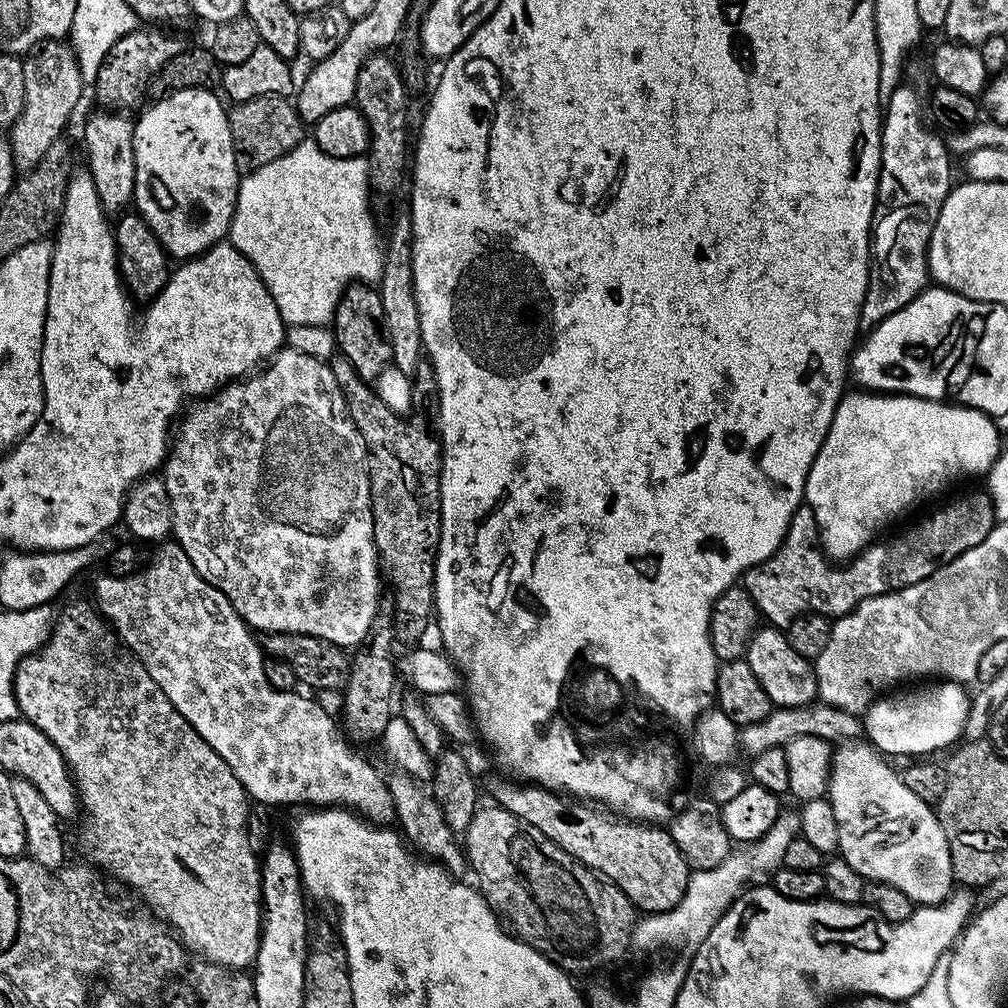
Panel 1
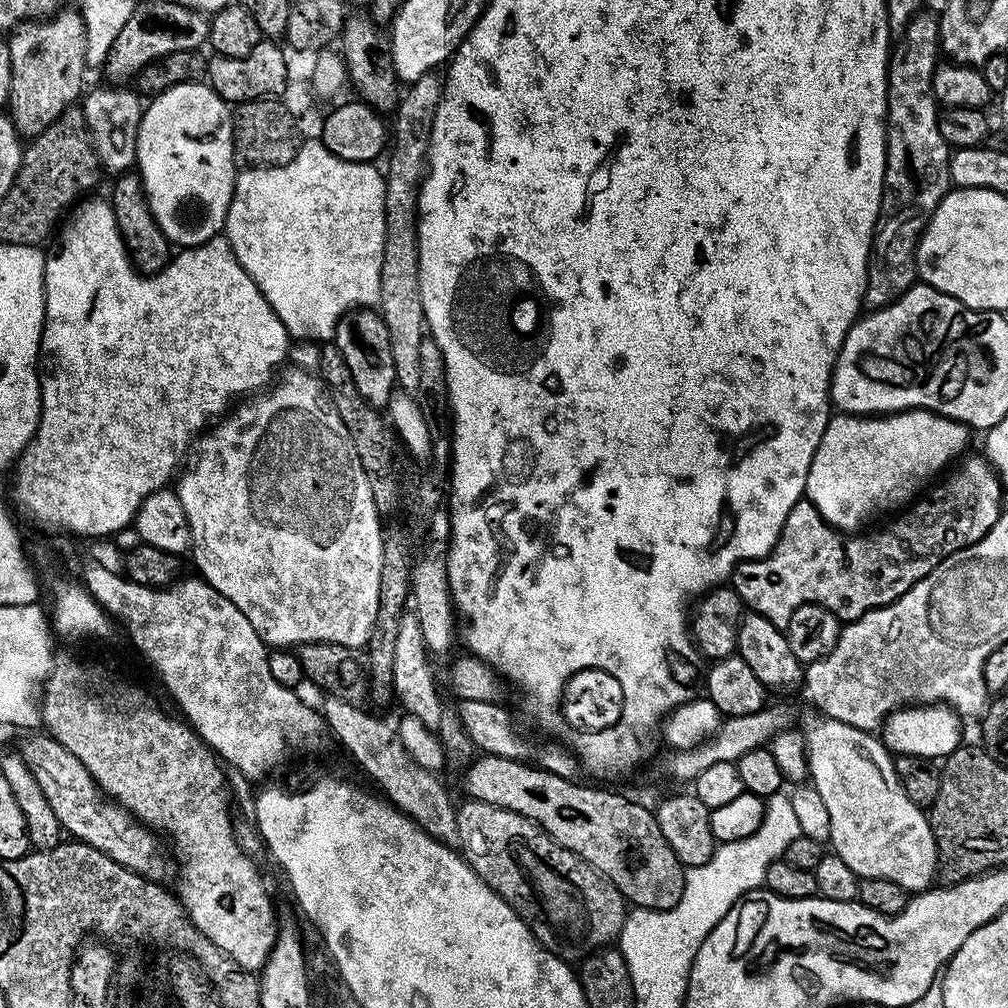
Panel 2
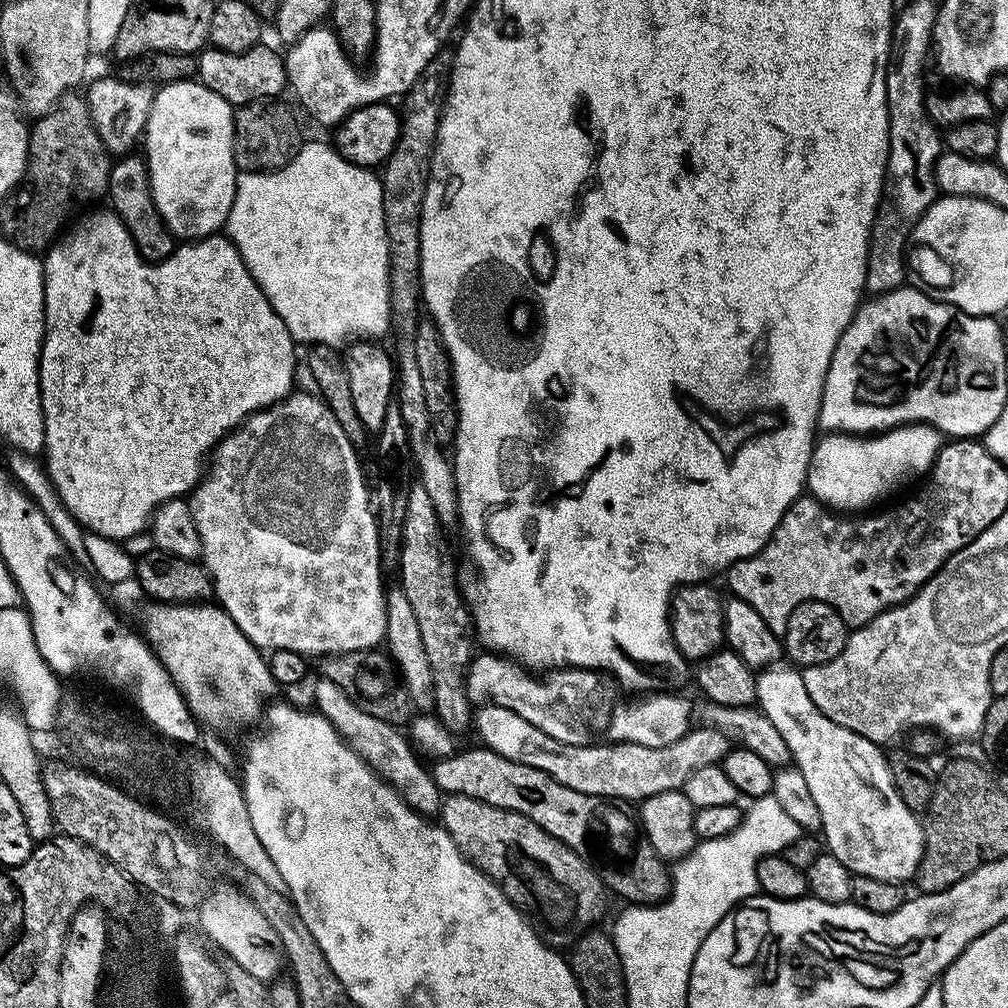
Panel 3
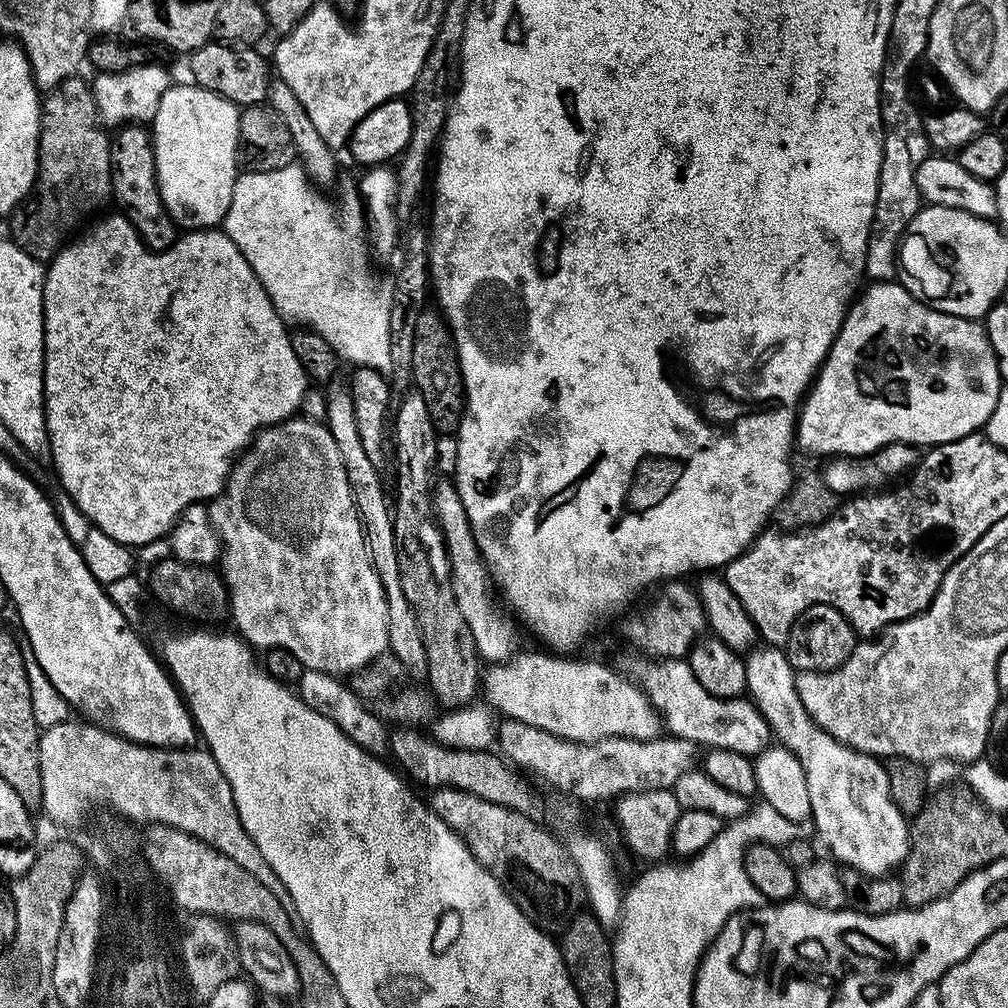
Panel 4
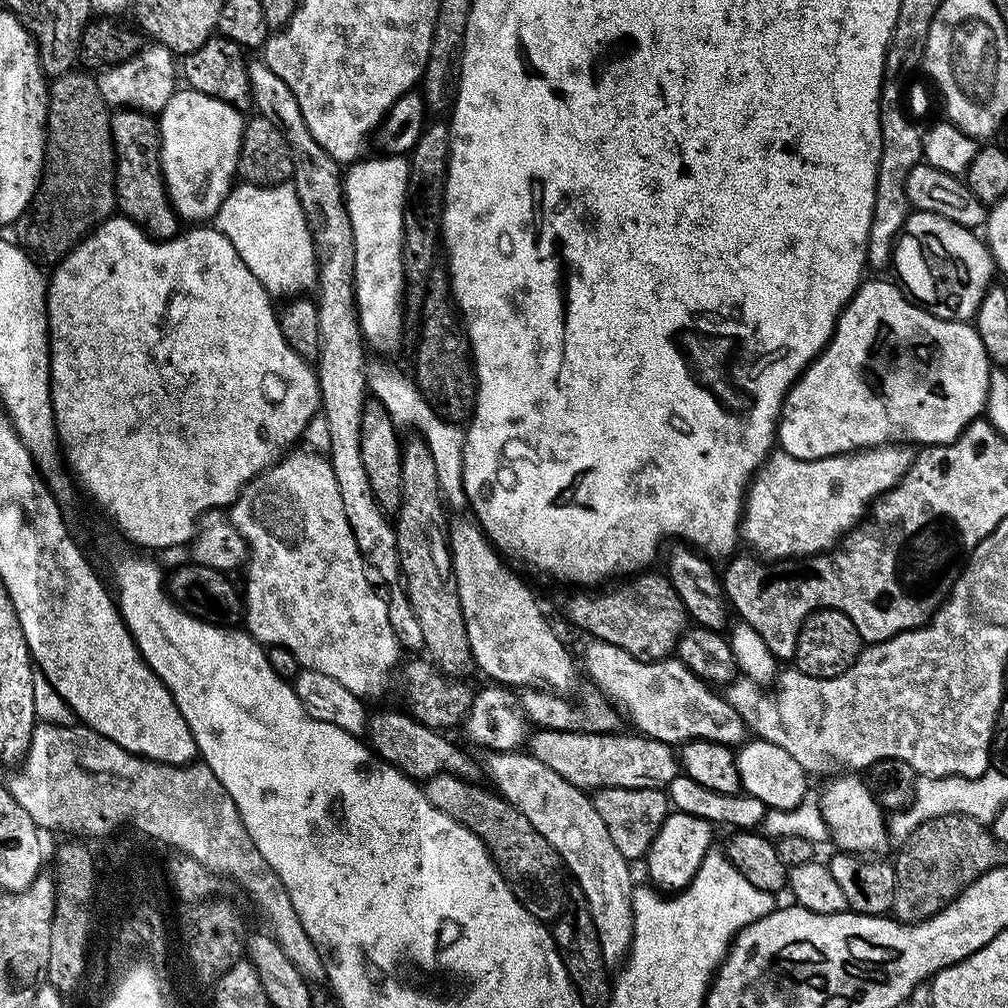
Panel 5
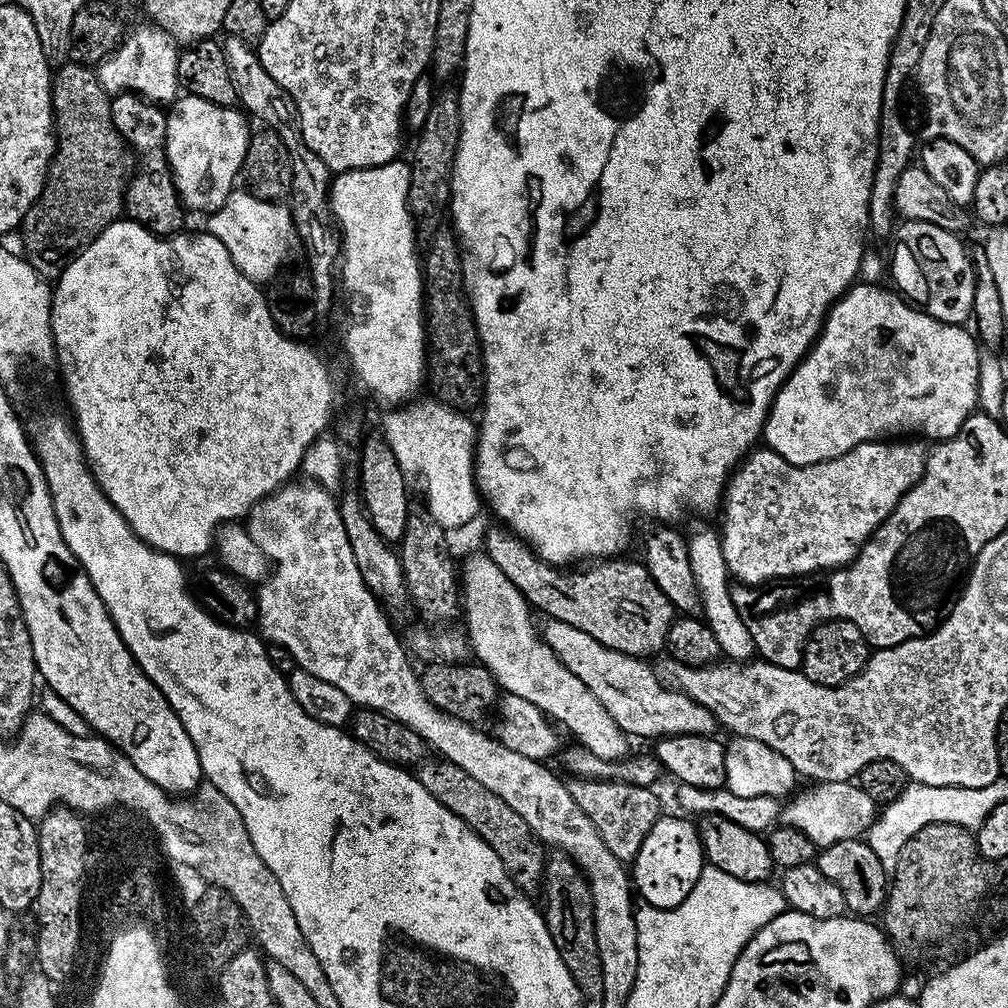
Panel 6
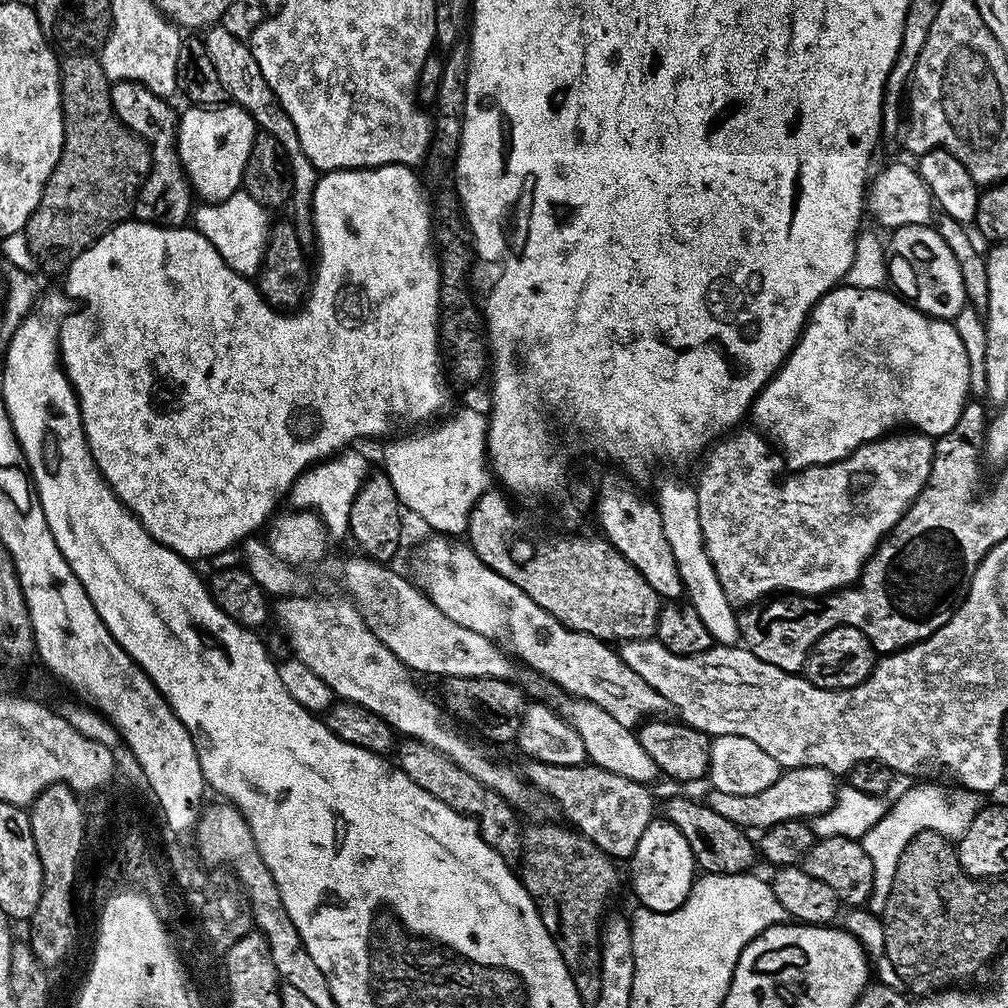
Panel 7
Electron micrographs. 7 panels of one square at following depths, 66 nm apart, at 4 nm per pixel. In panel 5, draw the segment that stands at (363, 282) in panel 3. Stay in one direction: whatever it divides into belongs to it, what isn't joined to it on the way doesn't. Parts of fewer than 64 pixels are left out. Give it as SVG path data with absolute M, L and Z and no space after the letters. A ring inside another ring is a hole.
M237 183L217 210L214 226L223 236L230 238L230 246L238 250L238 258L242 258L246 266L250 266L250 274L254 274L254 278L258 278L258 282L262 282L264 289L273 297L296 298L301 294L311 293L317 287L317 244L313 239L313 227L309 224L302 210L302 202L298 202L298 194L291 183ZM386 366L383 370L367 371L369 393L373 399L386 407L391 422L398 430L414 428L423 439L434 458L438 469L438 480L443 499L454 506L463 507L465 498L464 483L462 482L462 466L464 465L464 433L465 429L455 421L448 421L438 415L429 403L426 402L415 381L408 375L402 374L398 369Z

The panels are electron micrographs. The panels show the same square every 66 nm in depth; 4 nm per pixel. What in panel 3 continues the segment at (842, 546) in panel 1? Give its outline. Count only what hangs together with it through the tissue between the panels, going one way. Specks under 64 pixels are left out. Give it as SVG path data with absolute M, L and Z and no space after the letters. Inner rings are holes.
M901 424L899 428L865 436L826 434L817 439L812 449L806 488L821 504L837 513L860 514L868 510L863 508L878 503L903 484L927 477L941 447L941 432L928 424Z

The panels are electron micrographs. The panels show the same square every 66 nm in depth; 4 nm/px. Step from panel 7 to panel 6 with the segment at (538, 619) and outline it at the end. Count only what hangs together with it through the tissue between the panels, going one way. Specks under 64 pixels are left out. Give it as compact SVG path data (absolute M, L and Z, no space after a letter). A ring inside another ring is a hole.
M554 619L542 628L542 637L554 654L589 687L591 694L601 702L614 722L629 737L677 736L678 734L698 734L706 736L715 733L718 721L710 710L694 702L685 692L660 684L660 680L647 668L643 659L627 656L618 650L602 646L590 634Z

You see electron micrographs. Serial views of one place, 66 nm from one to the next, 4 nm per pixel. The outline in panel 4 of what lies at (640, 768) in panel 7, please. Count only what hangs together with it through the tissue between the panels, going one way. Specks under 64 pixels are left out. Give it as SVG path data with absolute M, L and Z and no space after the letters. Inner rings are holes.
M451 481L435 483L432 510L440 532L443 534L444 545L447 547L455 602L474 636L481 659L490 664L503 663L511 659L517 651L517 625L515 619L499 604L498 600L496 602L493 594L489 592L492 590L492 580L477 548L473 531L470 530L469 519L466 517L466 510L462 506L461 496L456 490L455 483Z

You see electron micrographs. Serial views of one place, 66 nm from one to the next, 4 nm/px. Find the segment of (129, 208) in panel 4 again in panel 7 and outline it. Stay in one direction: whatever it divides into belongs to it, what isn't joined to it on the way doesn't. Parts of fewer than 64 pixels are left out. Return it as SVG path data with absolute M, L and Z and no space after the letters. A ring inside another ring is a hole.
M114 80L111 86L110 102L114 106L114 114L127 128L134 130L134 134L144 139L152 155L150 174L138 190L132 216L141 224L156 224L159 228L185 227L194 212L194 193L178 154L176 130L180 126L180 118L177 109L172 109L173 101L154 94L154 90L146 90L146 86L138 82Z

